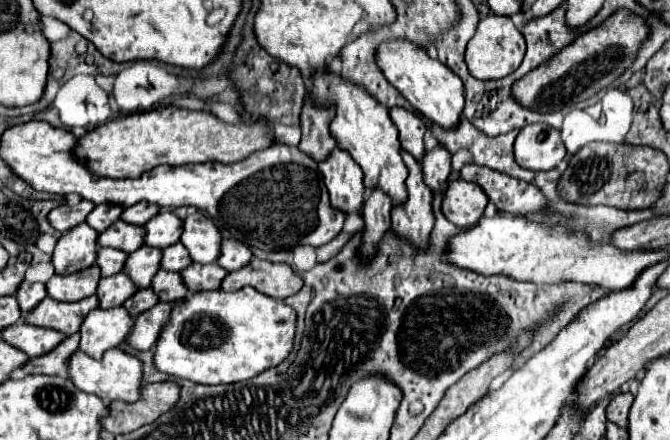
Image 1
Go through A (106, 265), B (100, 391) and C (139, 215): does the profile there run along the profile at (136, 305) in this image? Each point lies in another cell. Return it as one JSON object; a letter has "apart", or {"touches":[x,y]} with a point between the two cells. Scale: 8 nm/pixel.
{"A":"apart","B":"apart","C":"apart"}

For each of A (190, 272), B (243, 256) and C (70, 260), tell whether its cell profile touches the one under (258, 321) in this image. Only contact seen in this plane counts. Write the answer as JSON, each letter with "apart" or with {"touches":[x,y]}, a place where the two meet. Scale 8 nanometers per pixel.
{"A":{"touches":[203,290]},"B":"apart","C":"apart"}

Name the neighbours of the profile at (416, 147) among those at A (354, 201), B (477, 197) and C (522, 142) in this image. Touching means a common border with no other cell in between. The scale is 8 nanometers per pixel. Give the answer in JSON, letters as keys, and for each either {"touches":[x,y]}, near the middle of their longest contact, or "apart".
{"A":"apart","B":"apart","C":"apart"}

